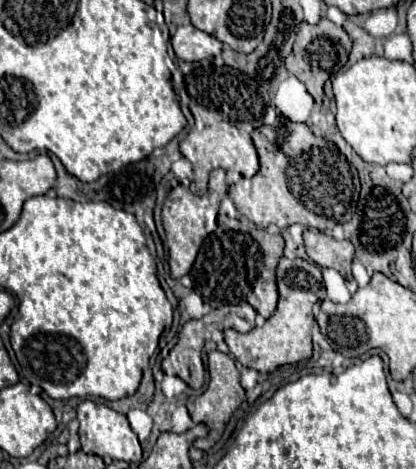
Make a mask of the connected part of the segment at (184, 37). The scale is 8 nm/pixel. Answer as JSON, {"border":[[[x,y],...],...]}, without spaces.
{"border":[[[186,24],[180,26],[172,36],[172,48],[176,58],[184,62],[198,62],[210,56],[218,56],[222,52],[222,42],[194,28],[192,24]]]}

